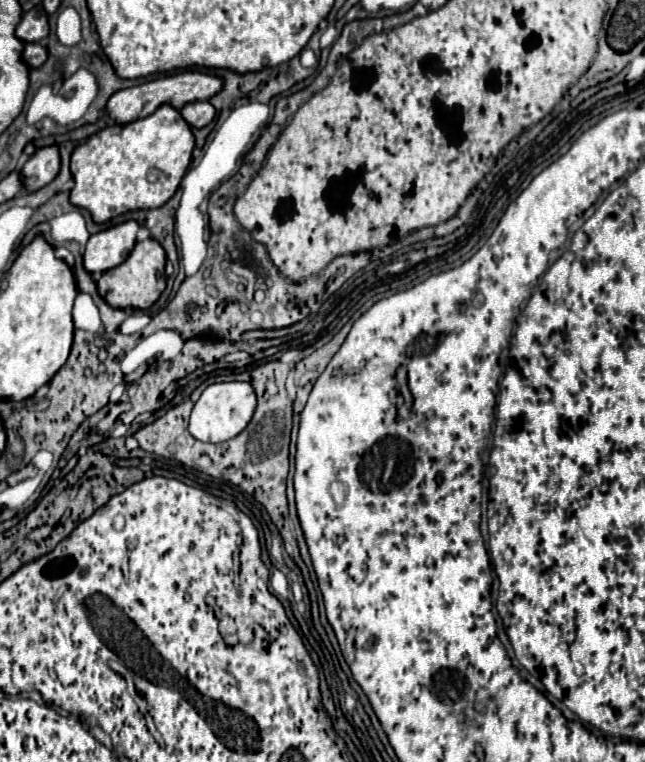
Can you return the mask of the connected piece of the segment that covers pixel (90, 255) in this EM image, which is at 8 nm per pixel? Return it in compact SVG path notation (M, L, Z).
M129 220L125 224L107 228L89 238L83 252L83 266L89 274L107 272L119 266L133 250L139 224Z

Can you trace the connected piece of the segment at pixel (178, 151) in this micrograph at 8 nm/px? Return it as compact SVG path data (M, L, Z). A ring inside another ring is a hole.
M169 104L127 126L107 126L73 150L71 176L75 186L69 202L89 210L97 224L133 210L159 208L179 188L181 178L191 164L193 146L195 138L189 124L179 116L179 110ZM153 168L159 170L157 182L147 180L147 174Z

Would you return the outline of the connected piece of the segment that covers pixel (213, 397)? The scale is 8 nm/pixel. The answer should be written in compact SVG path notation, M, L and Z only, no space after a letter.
M221 382L211 384L205 388L201 398L197 400L191 420L189 420L189 432L201 442L227 442L235 438L251 420L255 412L255 392L251 384L247 382Z

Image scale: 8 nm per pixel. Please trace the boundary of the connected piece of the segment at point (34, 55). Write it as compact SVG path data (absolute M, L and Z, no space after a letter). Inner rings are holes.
M25 44L25 52L23 52L23 58L25 62L31 66L31 68L39 68L41 64L45 64L47 60L47 48L41 46L41 44Z

